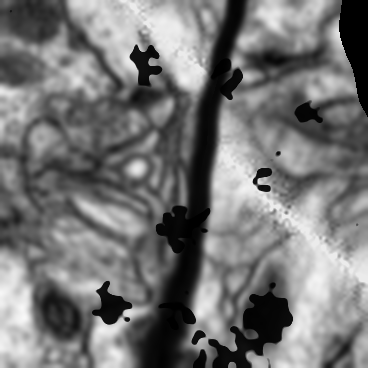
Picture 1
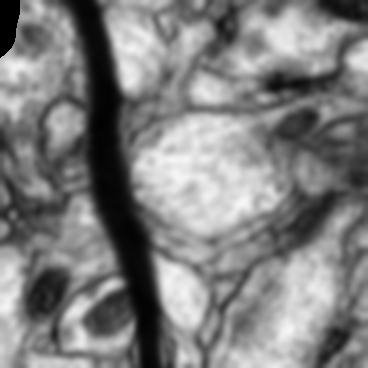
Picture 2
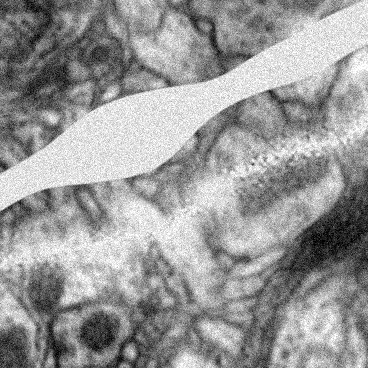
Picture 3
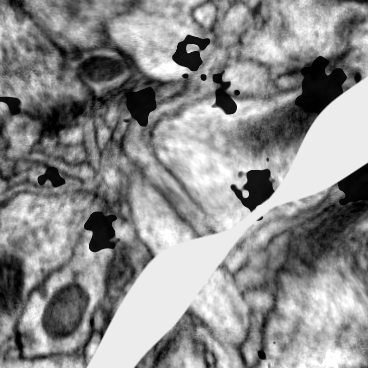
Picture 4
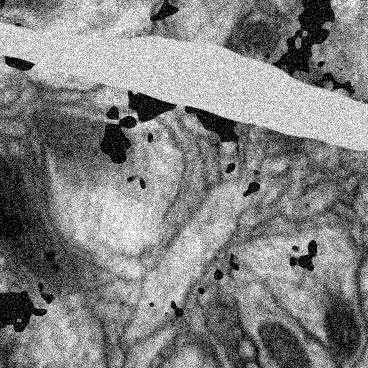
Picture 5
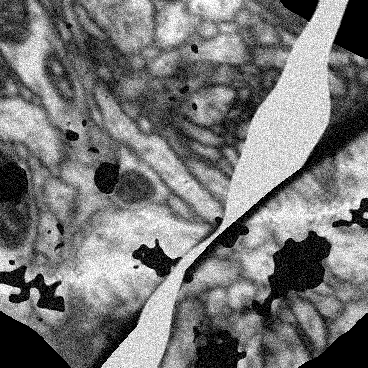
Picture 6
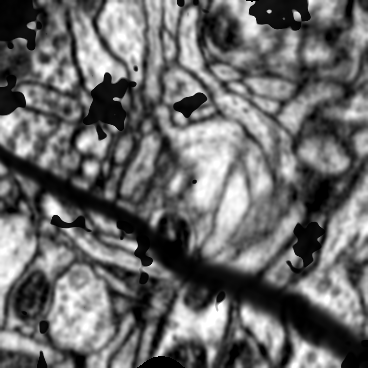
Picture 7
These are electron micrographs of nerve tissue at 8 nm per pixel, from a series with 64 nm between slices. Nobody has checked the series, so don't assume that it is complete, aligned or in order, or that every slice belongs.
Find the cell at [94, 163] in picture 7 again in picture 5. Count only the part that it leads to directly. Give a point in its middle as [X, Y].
[279, 165]

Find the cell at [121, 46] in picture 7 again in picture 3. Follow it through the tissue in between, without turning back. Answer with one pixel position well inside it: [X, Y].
[178, 52]

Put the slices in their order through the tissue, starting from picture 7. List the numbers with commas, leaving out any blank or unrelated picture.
7, 6, 1, 2, 4, 5, 3

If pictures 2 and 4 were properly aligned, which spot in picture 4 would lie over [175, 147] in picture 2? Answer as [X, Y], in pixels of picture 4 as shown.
[195, 122]

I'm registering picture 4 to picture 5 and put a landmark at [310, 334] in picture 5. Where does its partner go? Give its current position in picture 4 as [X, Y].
[40, 284]

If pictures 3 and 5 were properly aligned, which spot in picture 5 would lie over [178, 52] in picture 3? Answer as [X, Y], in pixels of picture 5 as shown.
[188, 33]

